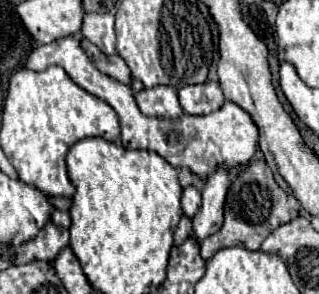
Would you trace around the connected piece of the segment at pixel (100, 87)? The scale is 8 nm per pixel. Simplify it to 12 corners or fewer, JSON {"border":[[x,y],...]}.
{"border":[[78,37],[40,45],[26,69],[60,65],[118,113],[126,149],[202,179],[246,165],[258,127],[232,101],[176,121],[142,115]]}

